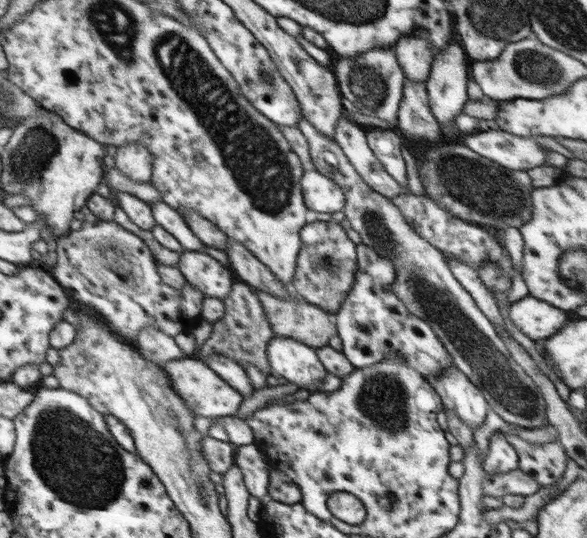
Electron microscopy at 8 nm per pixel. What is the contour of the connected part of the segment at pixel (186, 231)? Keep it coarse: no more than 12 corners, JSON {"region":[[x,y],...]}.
{"region":[[166,201],[151,205],[157,224],[182,242],[186,250],[204,251],[182,212]]}

